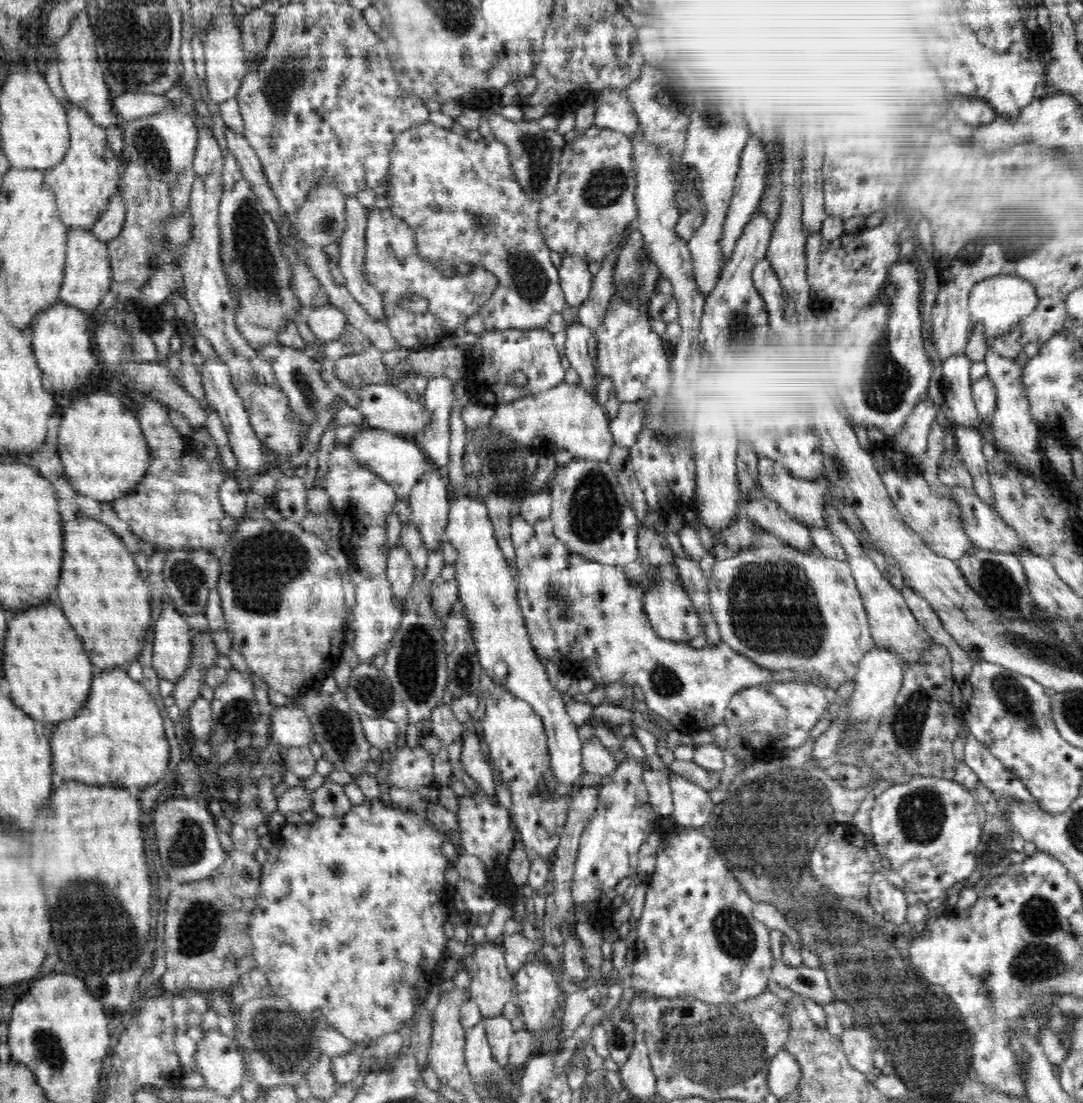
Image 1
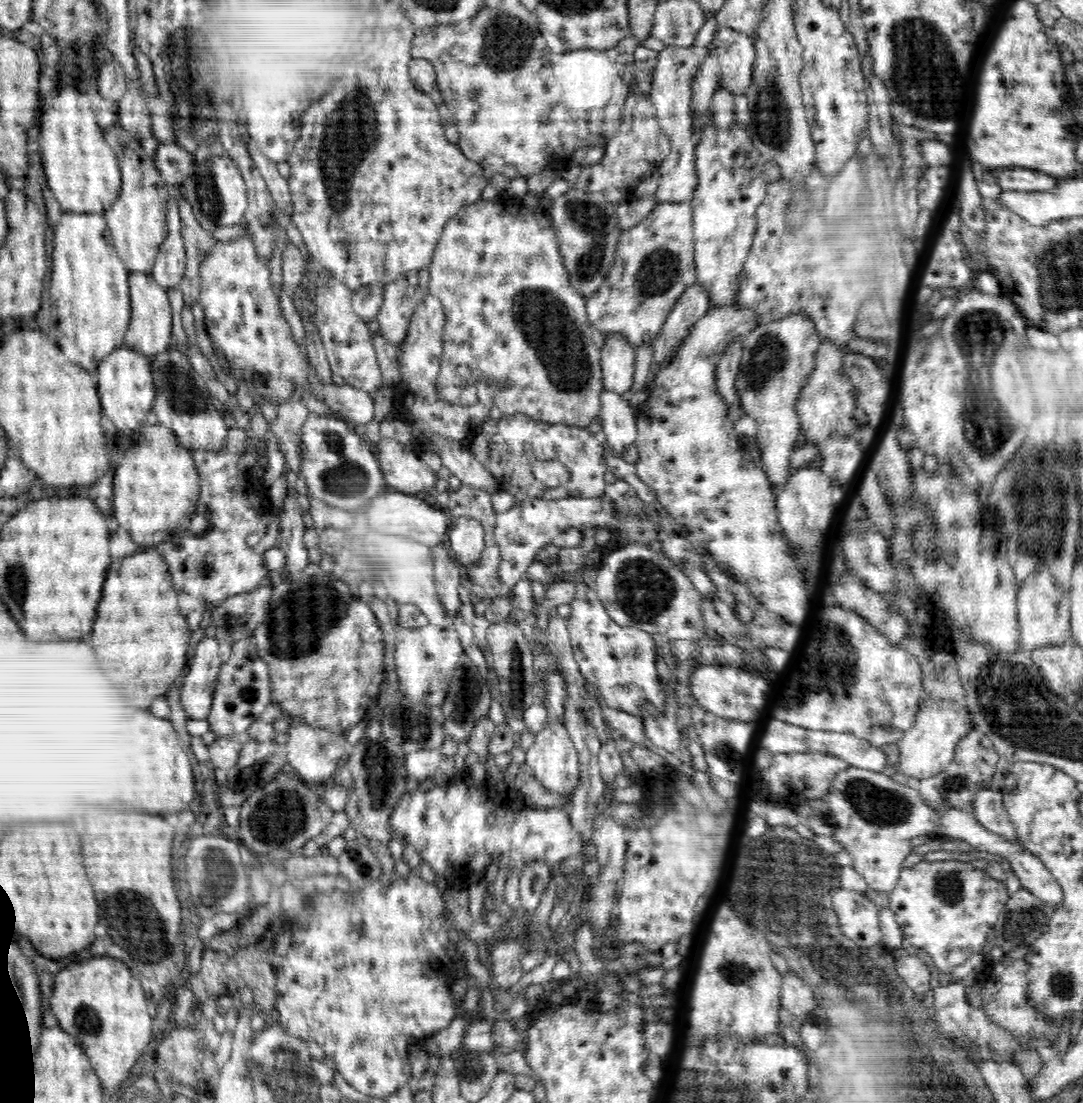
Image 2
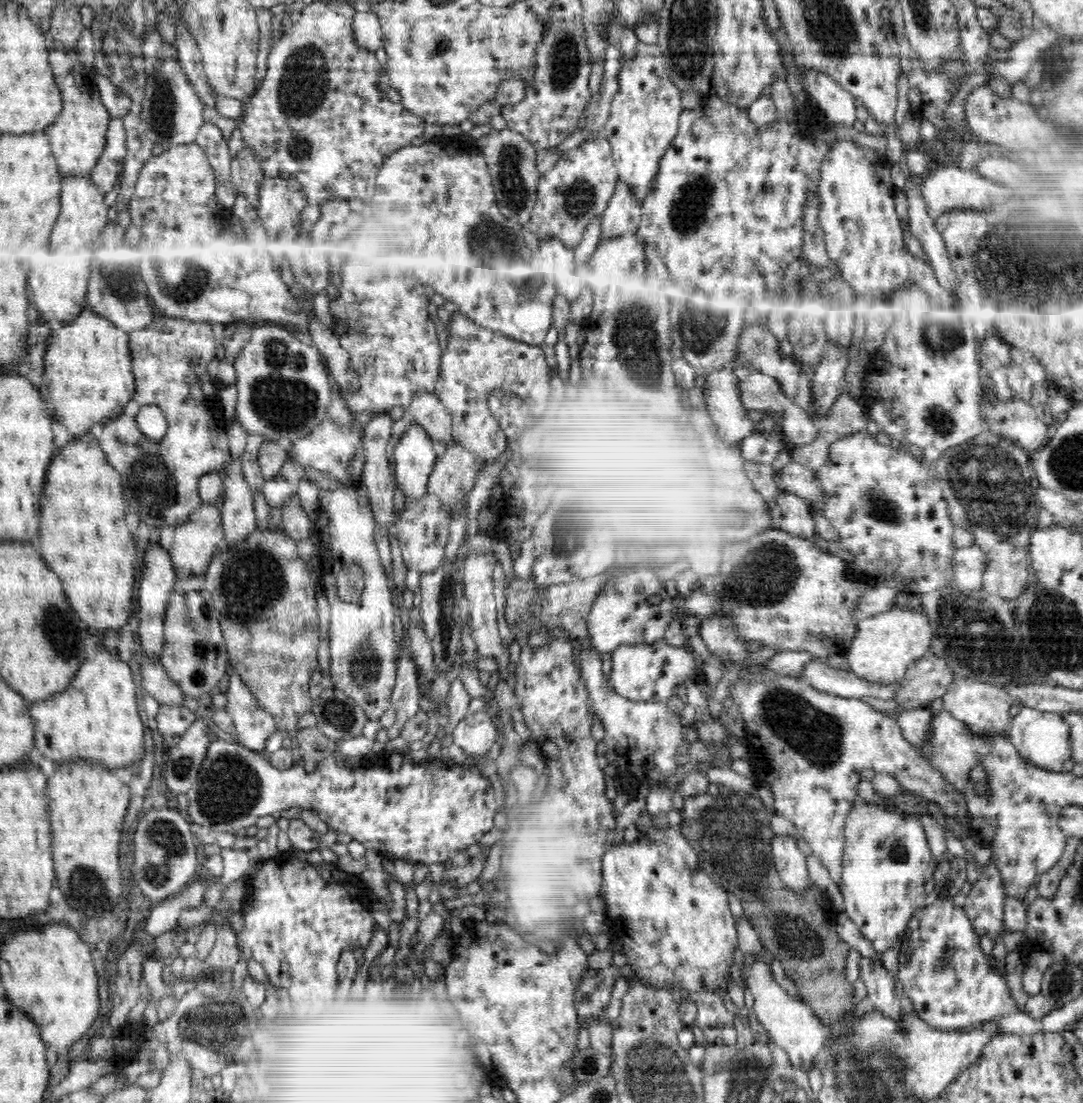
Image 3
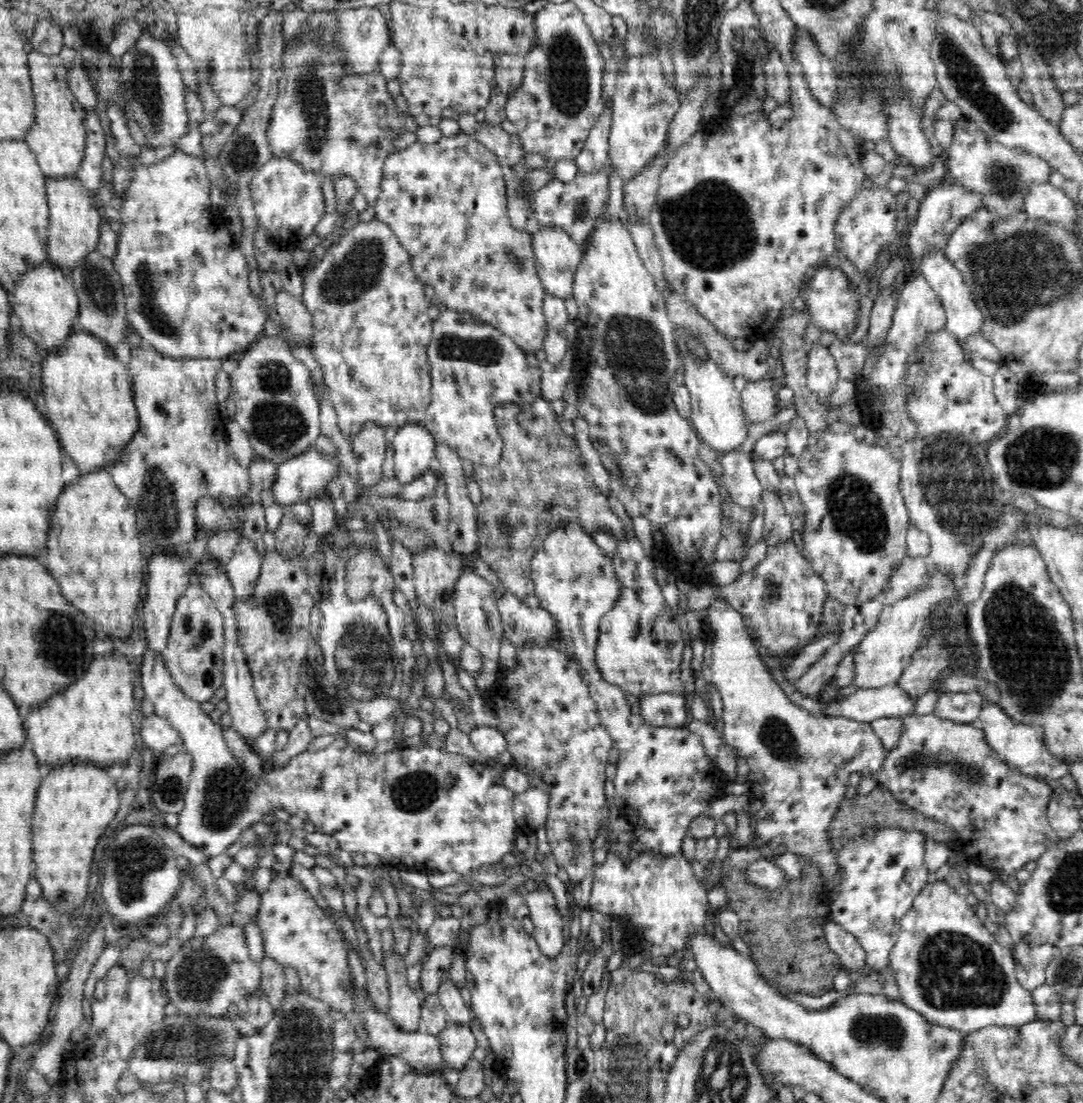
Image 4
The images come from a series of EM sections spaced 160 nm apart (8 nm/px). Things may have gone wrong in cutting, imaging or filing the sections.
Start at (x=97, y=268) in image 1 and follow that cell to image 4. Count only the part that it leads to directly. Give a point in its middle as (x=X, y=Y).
(x=75, y=222)

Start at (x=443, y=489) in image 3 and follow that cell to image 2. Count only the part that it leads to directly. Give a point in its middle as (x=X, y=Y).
(x=524, y=529)

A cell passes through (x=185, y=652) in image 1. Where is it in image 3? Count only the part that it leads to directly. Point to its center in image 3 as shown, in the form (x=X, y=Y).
(x=159, y=572)

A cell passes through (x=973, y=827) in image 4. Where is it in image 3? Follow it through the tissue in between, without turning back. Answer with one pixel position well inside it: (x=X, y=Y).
(x=1026, y=804)

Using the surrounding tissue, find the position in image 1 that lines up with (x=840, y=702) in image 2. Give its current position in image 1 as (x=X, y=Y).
(x=803, y=624)

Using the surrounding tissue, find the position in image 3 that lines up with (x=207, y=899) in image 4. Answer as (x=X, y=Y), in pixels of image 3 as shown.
(x=214, y=889)

